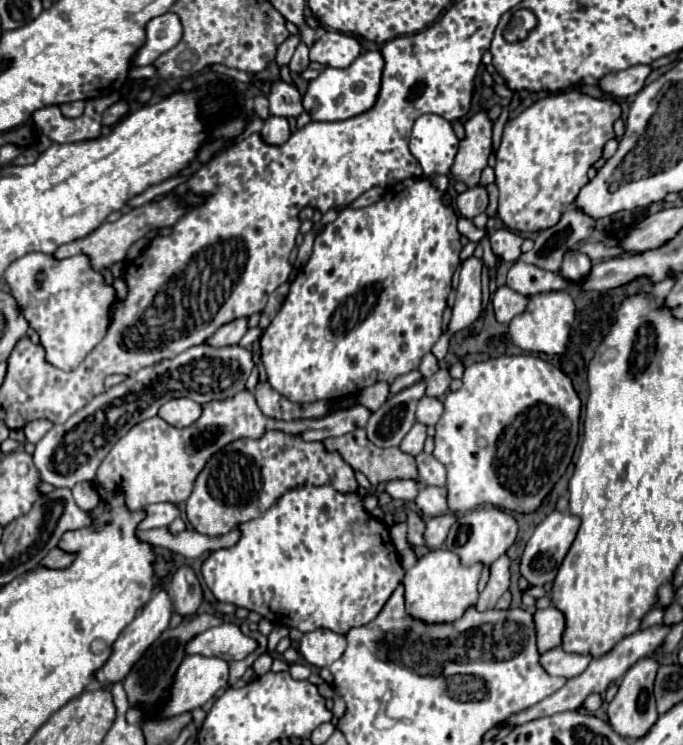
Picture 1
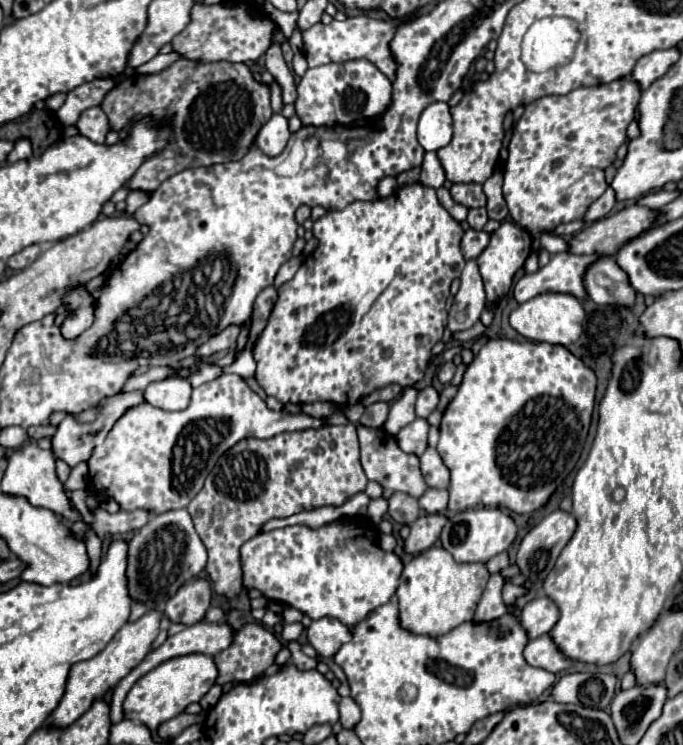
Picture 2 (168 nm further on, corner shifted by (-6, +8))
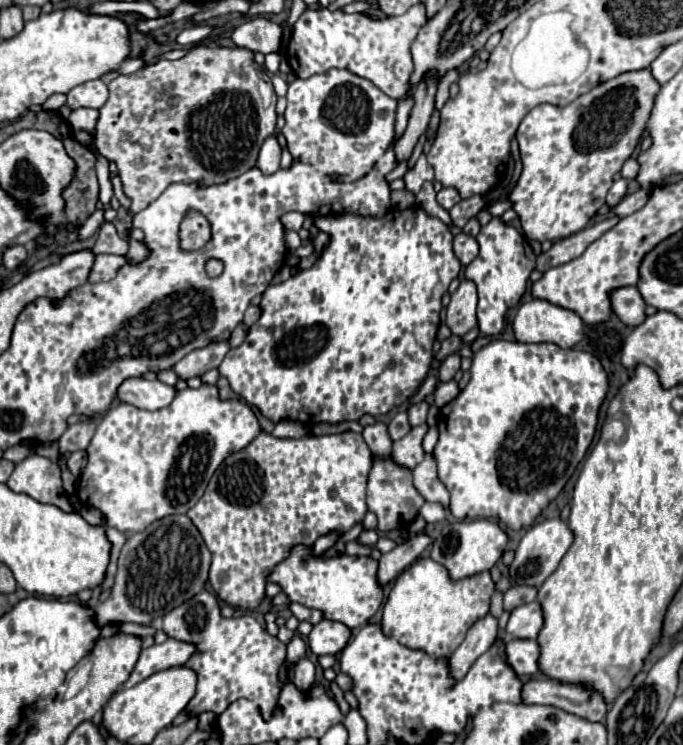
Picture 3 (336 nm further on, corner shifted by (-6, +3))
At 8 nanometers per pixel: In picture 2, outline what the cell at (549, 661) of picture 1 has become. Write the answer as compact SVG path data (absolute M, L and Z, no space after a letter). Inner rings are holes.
M549 635L531 639L523 655L529 665L551 671L551 673L559 673L571 665L571 661L563 657L563 653L557 649L557 645L551 641Z

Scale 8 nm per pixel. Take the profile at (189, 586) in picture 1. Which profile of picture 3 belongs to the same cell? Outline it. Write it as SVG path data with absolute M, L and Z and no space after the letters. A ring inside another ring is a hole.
M201 590L191 600L163 616L163 630L169 634L169 638L193 642L199 648L199 652L193 654L193 658L189 658L185 664L199 676L197 694L187 706L191 716L199 716L207 710L221 714L225 706L229 706L229 702L237 700L239 696L253 696L265 718L271 718L273 710L277 708L277 694L281 690L277 670L285 660L285 644L267 634L255 618L223 618L219 614L219 602L215 594Z

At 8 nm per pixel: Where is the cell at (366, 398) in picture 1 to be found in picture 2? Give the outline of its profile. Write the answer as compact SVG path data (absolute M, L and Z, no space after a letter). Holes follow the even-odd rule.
M373 403L365 409L363 417L359 419L361 425L369 425L371 429L381 429L385 425L385 417L389 415L389 405L387 403Z

